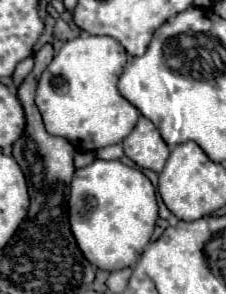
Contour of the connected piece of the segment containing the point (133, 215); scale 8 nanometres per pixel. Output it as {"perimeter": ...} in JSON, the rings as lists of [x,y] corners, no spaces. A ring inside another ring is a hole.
{"perimeter":[[[93,160],[93,164],[75,170],[69,194],[69,224],[79,250],[93,266],[109,272],[135,266],[145,246],[149,244],[155,222],[157,222],[157,196],[153,184],[141,170],[127,166],[119,160]]]}

